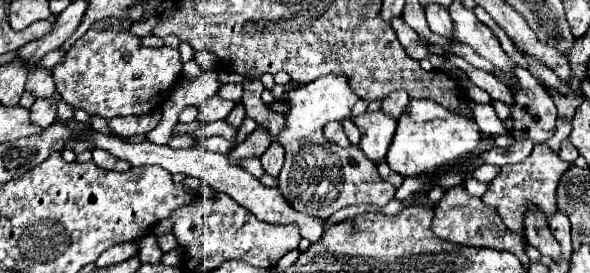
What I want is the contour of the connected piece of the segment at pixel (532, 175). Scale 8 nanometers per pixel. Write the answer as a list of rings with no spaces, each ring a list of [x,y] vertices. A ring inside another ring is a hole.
[[[535,145],[535,149],[531,151],[531,155],[519,163],[517,169],[503,169],[497,173],[497,177],[489,183],[489,189],[485,191],[485,195],[481,197],[481,201],[489,207],[495,207],[503,225],[513,231],[519,233],[523,237],[523,251],[527,251],[527,241],[525,241],[525,215],[529,213],[529,207],[537,207],[545,213],[545,219],[551,219],[551,215],[557,213],[557,203],[555,203],[555,189],[557,183],[561,179],[561,175],[567,171],[569,163],[561,161],[557,153],[553,153],[547,145]]]

